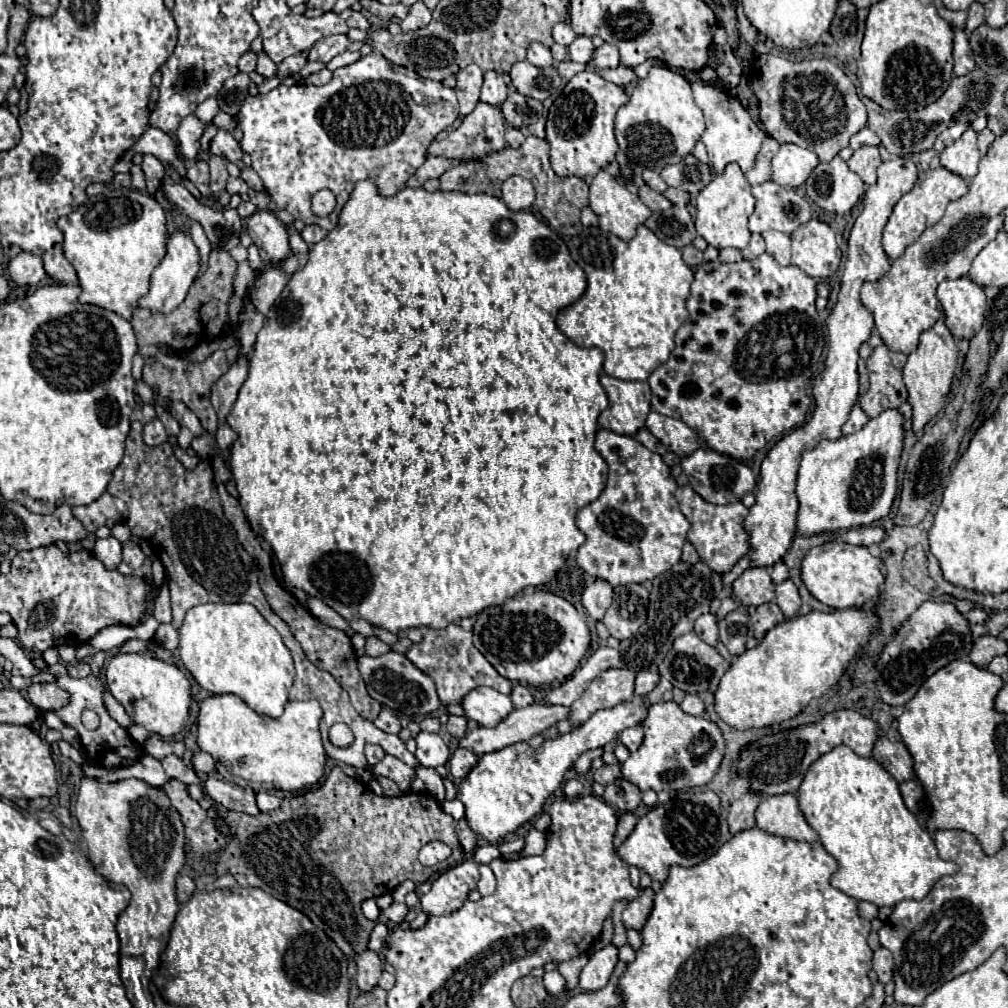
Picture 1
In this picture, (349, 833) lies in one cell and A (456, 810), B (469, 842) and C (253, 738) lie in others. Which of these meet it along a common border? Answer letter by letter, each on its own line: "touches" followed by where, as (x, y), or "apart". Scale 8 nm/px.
A: touches (448, 813)
B: touches (458, 840)
C: touches (324, 775)

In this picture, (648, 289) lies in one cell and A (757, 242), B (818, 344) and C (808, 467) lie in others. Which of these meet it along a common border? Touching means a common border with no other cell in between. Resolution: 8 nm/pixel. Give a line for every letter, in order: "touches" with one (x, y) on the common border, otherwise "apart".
A: apart
B: touches (677, 328)
C: apart

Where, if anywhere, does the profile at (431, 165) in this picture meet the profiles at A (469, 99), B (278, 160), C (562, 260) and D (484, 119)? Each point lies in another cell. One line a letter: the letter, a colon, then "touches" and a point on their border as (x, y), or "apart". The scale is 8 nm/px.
A: apart
B: touches (415, 170)
C: touches (414, 187)
D: touches (444, 157)

